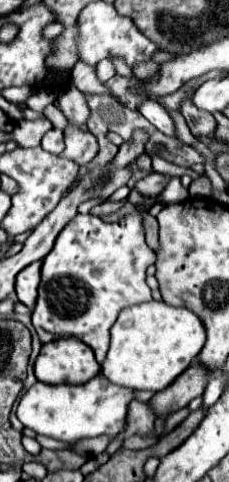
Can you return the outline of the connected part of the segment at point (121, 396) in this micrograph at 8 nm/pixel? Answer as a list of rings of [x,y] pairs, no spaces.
[[[97,374],[85,384],[41,384],[35,382],[19,400],[17,418],[23,426],[35,430],[37,434],[61,440],[61,442],[77,442],[77,438],[95,438],[109,436],[115,438],[125,430],[127,424],[127,408],[135,398],[135,390],[121,388],[111,384],[105,376]]]

